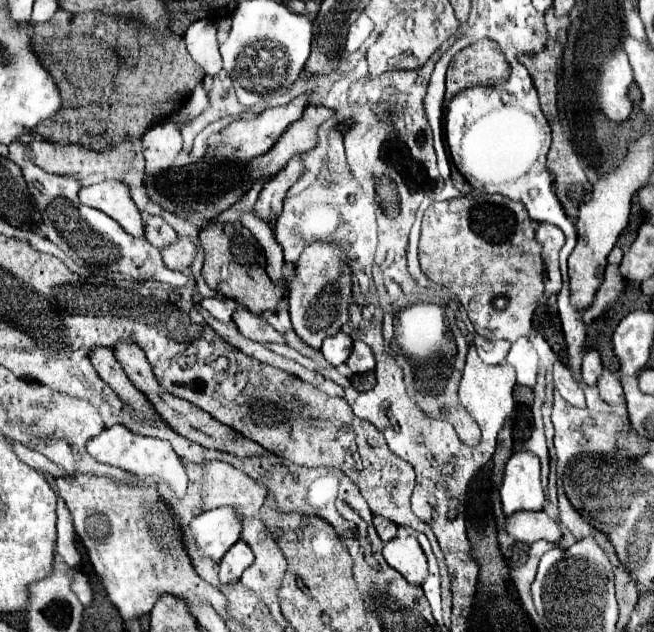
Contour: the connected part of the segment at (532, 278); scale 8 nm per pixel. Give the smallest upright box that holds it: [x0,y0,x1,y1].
[419,194,543,340]

